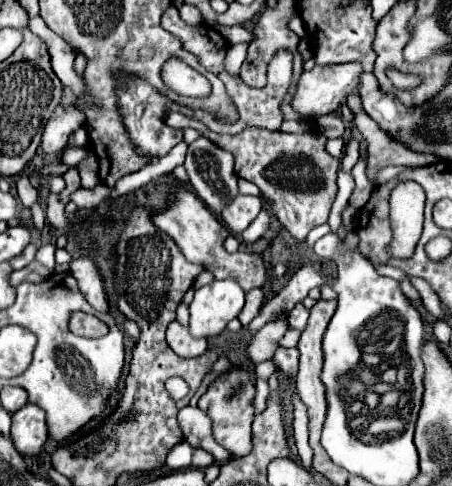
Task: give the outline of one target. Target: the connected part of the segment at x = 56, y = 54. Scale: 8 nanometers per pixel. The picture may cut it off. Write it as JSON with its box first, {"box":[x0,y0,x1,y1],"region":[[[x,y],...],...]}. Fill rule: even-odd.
{"box":[28,16,84,98],"region":[[[30,16],[28,28],[46,42],[48,54],[52,58],[52,70],[56,72],[60,82],[64,86],[68,86],[80,98],[84,94],[84,80],[82,80],[82,76],[78,76],[74,72],[76,54],[72,52],[72,48],[66,42],[62,42],[62,38],[58,34],[54,34],[40,16]]]}

